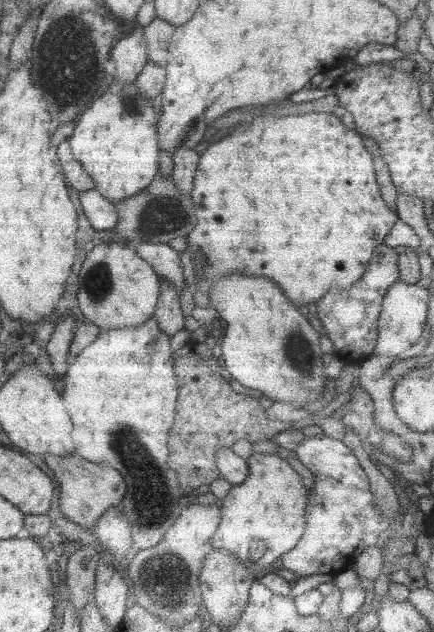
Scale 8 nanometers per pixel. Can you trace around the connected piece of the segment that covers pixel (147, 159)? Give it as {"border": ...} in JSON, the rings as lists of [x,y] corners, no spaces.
{"border":[[[112,80],[105,92],[79,114],[67,139],[70,154],[91,177],[93,189],[113,204],[145,189],[158,174],[156,113],[150,101],[139,95],[134,83]]]}

